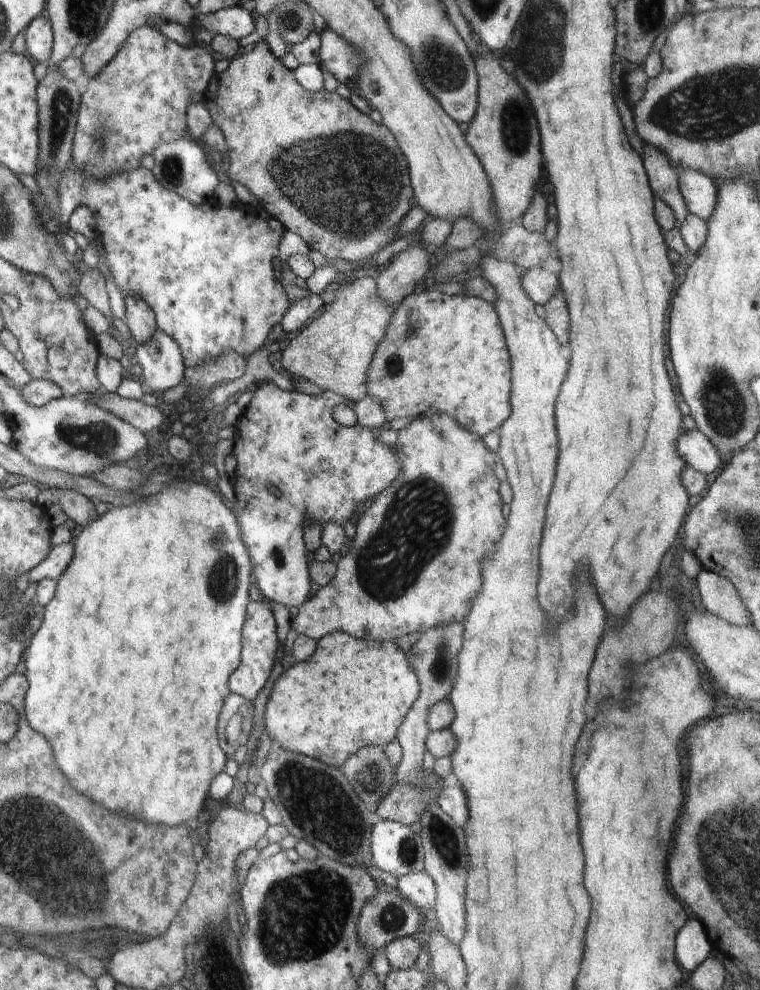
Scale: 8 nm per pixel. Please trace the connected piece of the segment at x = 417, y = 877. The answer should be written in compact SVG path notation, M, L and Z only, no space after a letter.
M426 871L410 873L398 879L399 891L420 908L423 913L431 913L435 907L436 889Z

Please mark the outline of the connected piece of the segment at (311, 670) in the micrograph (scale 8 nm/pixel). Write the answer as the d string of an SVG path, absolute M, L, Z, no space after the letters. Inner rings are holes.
M333 632L317 641L318 650L310 660L297 662L276 680L266 702L265 731L271 742L288 752L318 759L328 766L341 767L360 748L387 745L418 698L420 685L404 652L390 640L374 644L372 640L352 638L345 632Z

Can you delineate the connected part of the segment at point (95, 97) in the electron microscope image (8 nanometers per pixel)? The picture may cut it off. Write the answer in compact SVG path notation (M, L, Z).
M152 26L133 30L125 46L100 74L88 82L81 96L77 136L74 138L74 166L94 184L102 184L112 174L132 172L140 167L141 158L150 154L156 142L174 142L188 137L186 110L190 104L203 102L215 73L212 56L198 43L180 46Z

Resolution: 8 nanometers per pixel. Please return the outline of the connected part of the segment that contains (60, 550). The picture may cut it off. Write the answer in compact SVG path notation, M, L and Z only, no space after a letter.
M74 539L66 544L54 545L54 548L50 550L50 556L45 558L40 565L35 566L32 570L29 570L31 582L38 582L43 578L52 578L57 580L60 578L68 564L72 562L72 556L74 556Z

